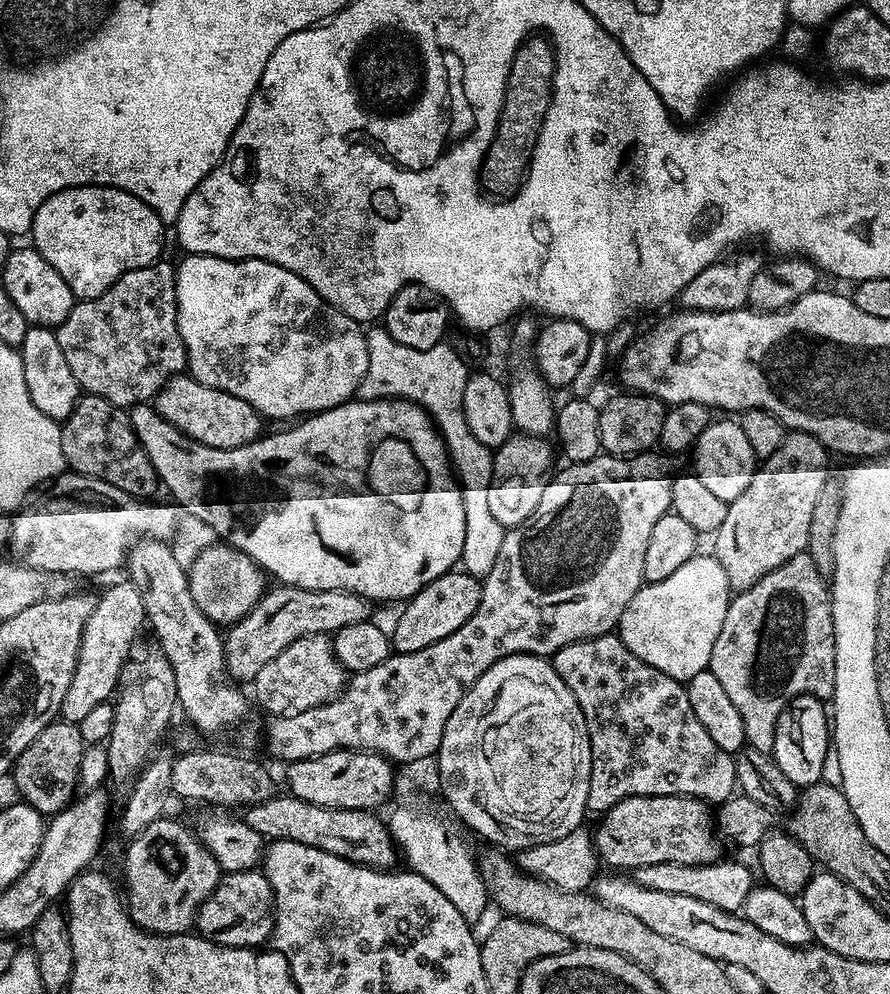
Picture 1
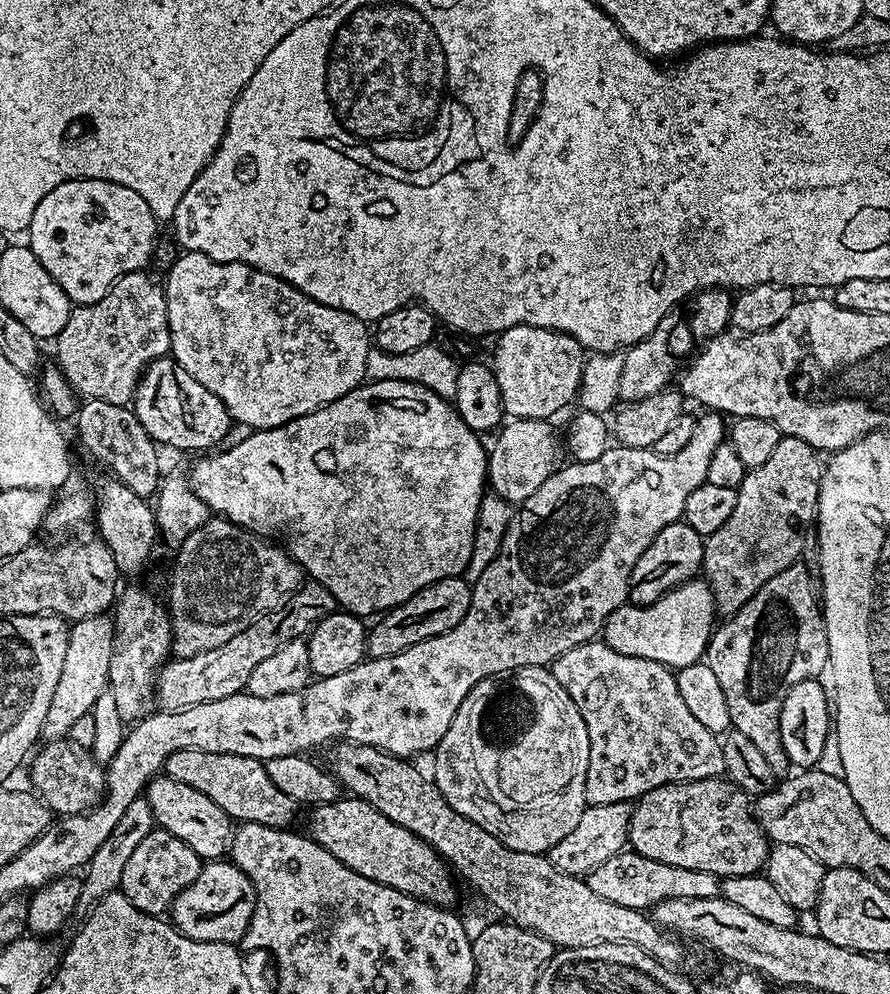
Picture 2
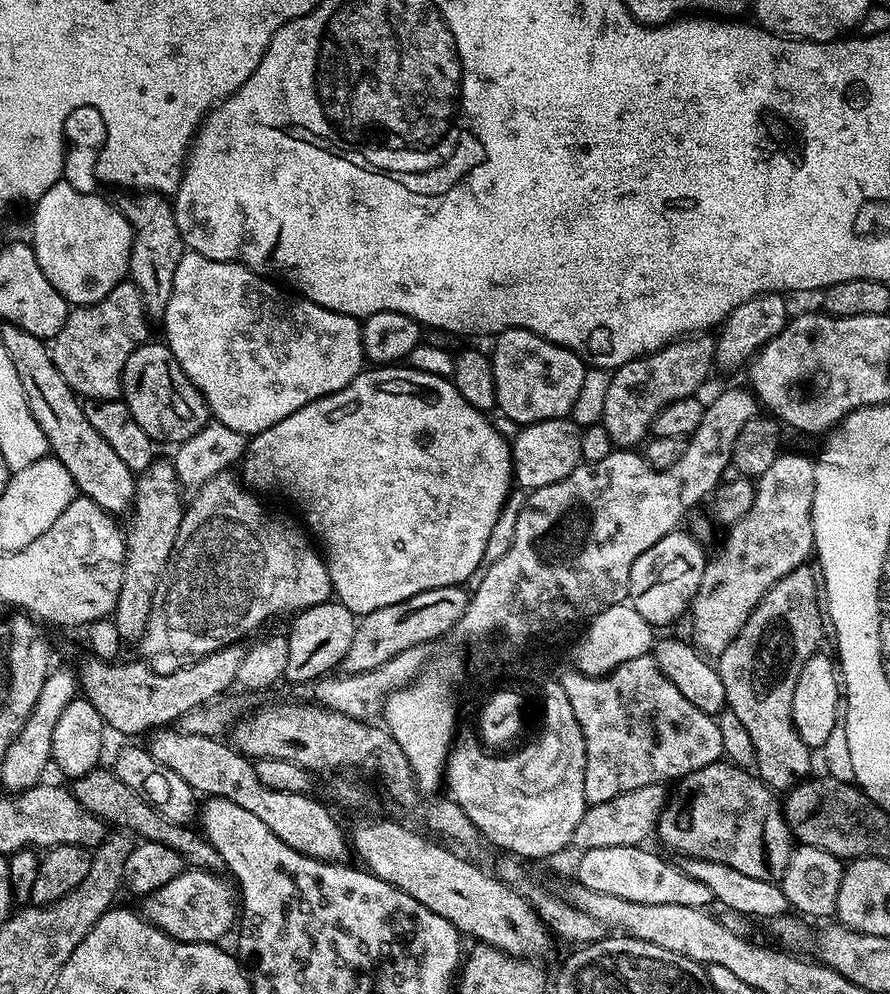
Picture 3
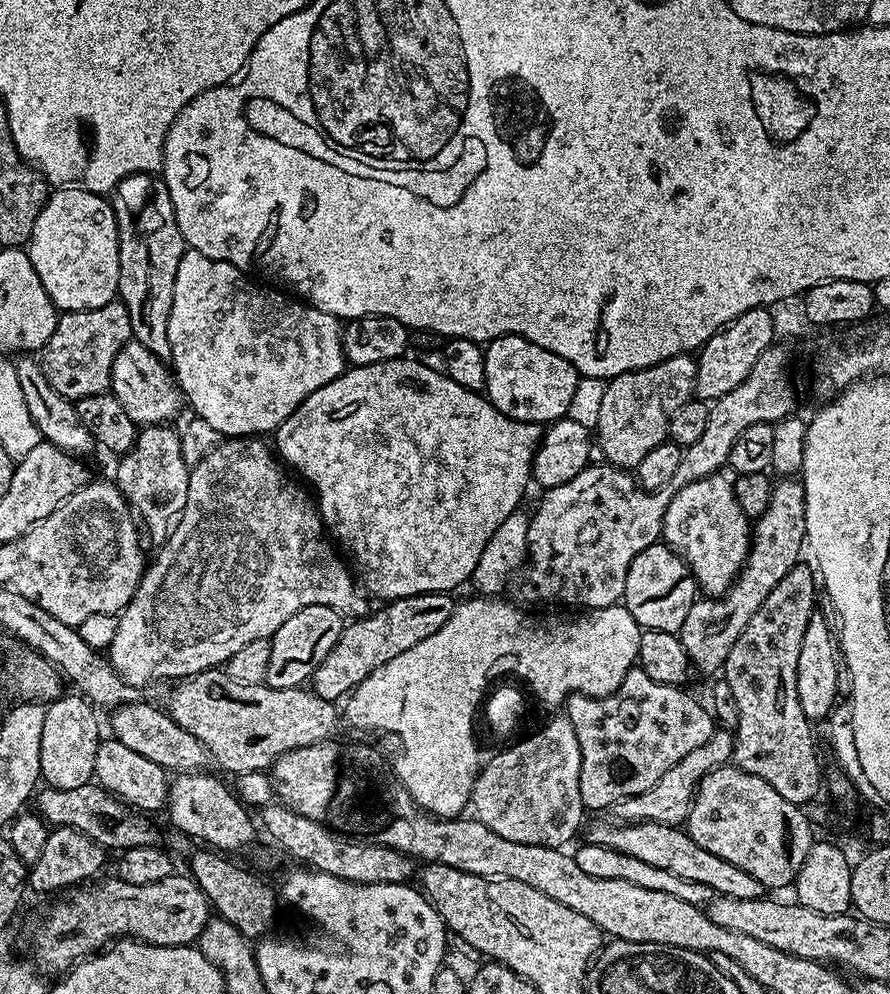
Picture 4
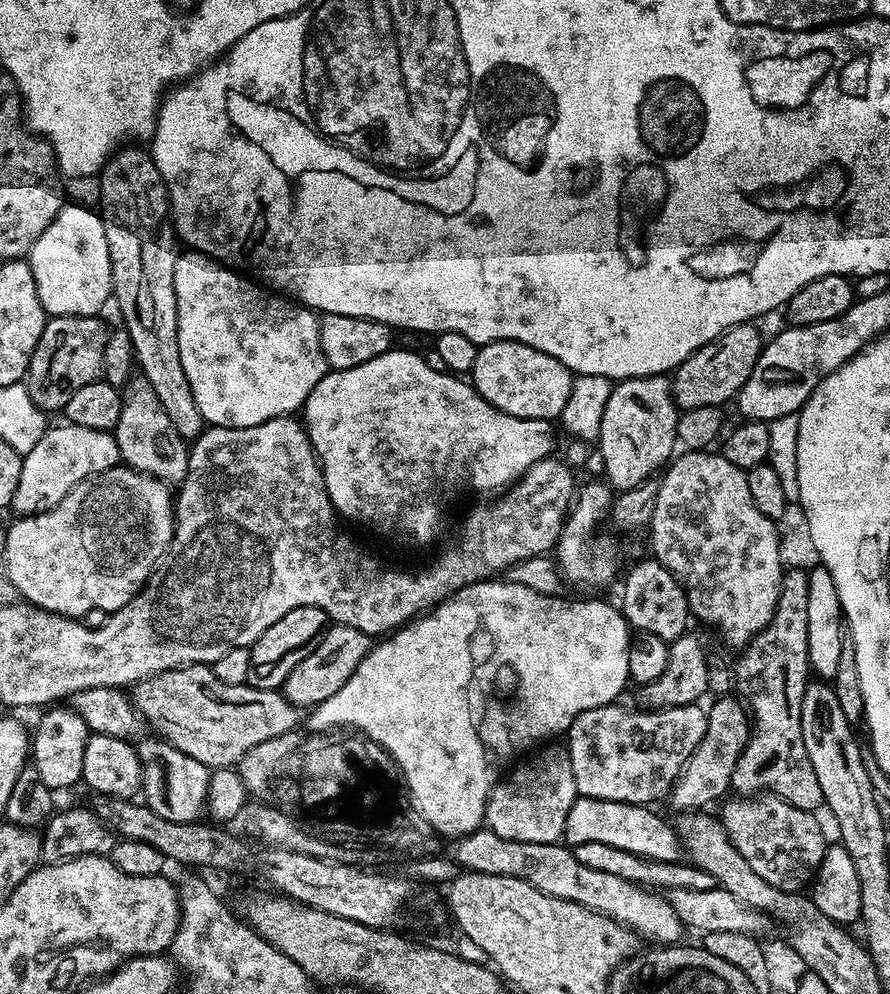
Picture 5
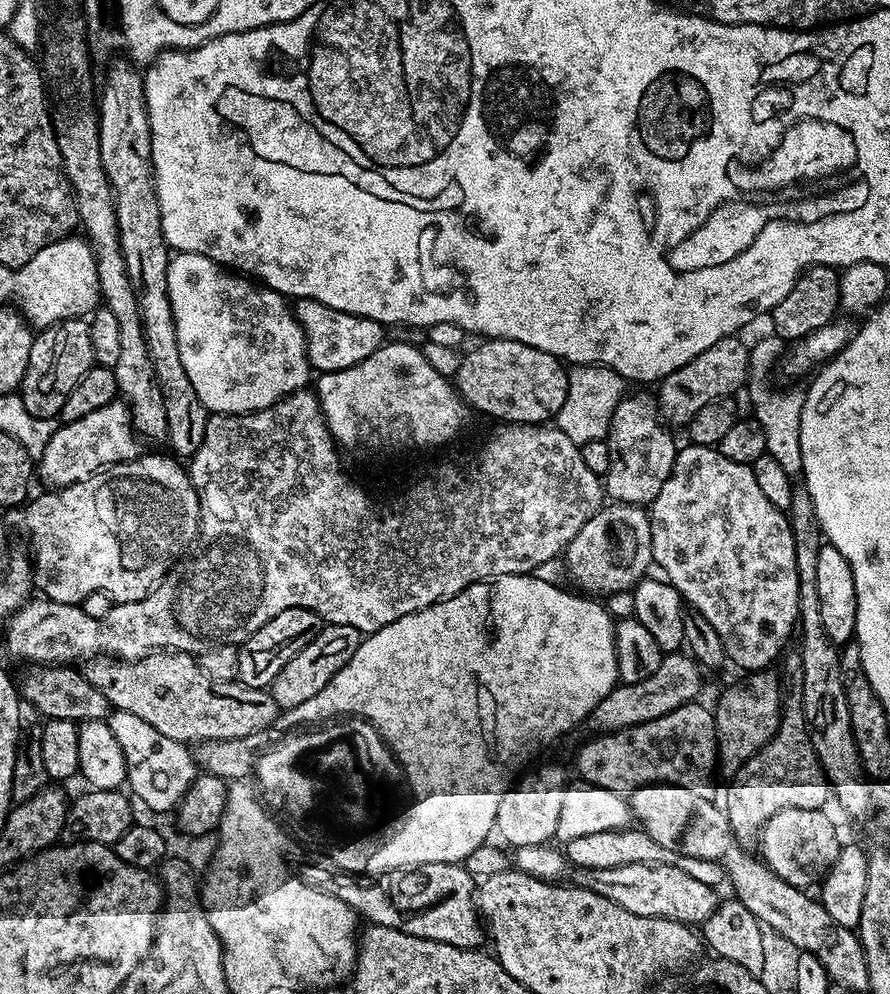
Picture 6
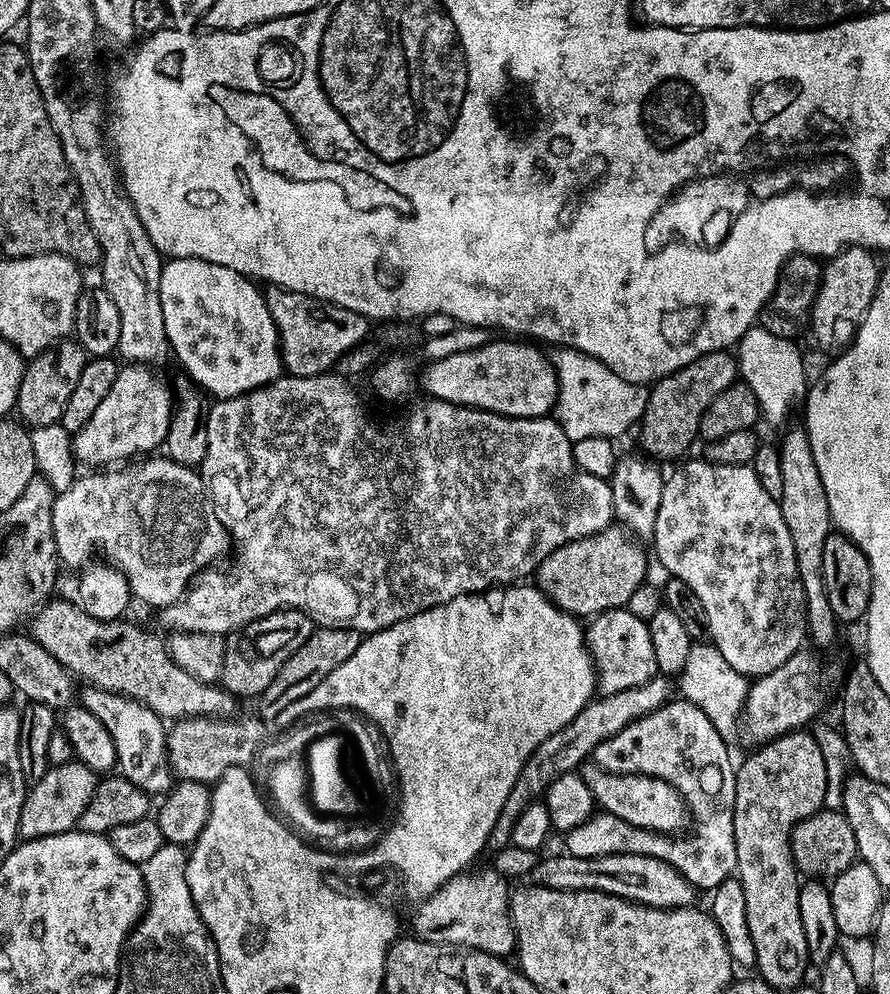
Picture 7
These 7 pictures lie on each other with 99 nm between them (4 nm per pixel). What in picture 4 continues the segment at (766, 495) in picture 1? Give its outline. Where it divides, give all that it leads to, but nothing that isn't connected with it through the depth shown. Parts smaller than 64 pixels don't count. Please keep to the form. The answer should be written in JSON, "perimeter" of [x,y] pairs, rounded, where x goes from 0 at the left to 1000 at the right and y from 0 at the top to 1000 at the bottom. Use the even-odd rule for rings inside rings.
{"perimeter":[[[876,481],[867,488],[865,509],[861,517],[848,520],[845,533],[845,551],[836,566],[836,572],[827,584],[810,600],[783,602],[771,618],[762,637],[769,646],[776,671],[787,676],[808,677],[816,662],[829,646],[829,638],[838,634],[843,622],[861,606],[865,594],[888,577],[894,567],[900,566],[899,554],[906,551],[906,505],[903,489],[894,481]]]}

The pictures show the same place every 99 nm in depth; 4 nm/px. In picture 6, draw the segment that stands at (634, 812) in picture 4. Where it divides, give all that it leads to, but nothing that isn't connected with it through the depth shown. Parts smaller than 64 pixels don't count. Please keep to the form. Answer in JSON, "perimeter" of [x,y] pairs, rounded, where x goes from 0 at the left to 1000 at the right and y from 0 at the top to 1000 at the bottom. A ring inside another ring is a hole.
{"perimeter":[[[852,674],[842,677],[838,684],[834,684],[818,691],[809,700],[804,712],[801,711],[801,724],[803,726],[806,768],[809,775],[816,781],[827,779],[838,766],[842,765],[852,755],[856,754],[867,744],[867,740],[873,736],[879,719],[879,690],[875,681],[872,681],[865,674]]]}

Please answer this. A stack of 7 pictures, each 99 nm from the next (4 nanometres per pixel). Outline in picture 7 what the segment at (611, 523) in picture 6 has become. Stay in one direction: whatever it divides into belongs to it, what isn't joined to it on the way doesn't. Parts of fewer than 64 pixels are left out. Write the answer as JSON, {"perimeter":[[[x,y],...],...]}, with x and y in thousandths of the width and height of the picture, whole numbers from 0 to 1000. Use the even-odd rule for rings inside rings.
{"perimeter":[[[684,529],[669,535],[666,539],[640,543],[631,550],[622,552],[612,563],[606,564],[604,591],[625,611],[648,622],[664,622],[684,612],[700,612],[707,607],[704,604],[718,594],[719,587],[728,575],[728,559],[718,546],[722,547],[697,529]]]}

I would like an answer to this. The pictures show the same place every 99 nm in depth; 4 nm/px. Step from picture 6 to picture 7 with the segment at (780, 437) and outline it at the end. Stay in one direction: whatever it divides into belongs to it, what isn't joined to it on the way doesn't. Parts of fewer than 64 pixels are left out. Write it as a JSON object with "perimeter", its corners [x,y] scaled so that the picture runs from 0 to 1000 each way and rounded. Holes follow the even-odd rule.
{"perimeter":[[[846,328],[838,332],[830,346],[826,347],[825,357],[830,381],[847,396],[856,415],[857,426],[887,426],[885,418],[890,409],[907,399],[910,389],[910,378],[903,375],[903,358],[899,355],[894,342],[874,340],[865,332]]]}

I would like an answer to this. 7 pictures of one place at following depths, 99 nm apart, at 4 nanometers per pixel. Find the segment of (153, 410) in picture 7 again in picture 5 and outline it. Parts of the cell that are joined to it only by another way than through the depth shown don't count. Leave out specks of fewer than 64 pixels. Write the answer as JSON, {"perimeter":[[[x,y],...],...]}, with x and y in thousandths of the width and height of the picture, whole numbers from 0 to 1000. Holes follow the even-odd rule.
{"perimeter":[[[67,425],[64,431],[55,430],[43,441],[43,447],[26,458],[24,480],[12,505],[19,518],[40,518],[44,514],[64,508],[83,489],[136,466],[133,445],[126,435],[101,433],[101,429],[88,429]]]}

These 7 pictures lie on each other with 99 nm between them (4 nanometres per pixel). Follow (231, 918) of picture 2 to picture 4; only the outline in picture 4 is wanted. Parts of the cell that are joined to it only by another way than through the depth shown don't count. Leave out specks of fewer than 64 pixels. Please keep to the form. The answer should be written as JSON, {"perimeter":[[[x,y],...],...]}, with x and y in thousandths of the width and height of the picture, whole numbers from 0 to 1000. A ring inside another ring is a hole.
{"perimeter":[[[194,879],[164,891],[125,884],[78,896],[73,905],[51,920],[36,942],[35,965],[46,979],[66,983],[87,968],[122,953],[127,944],[147,944],[173,952],[216,952],[224,947],[236,925],[236,910],[215,880]]]}

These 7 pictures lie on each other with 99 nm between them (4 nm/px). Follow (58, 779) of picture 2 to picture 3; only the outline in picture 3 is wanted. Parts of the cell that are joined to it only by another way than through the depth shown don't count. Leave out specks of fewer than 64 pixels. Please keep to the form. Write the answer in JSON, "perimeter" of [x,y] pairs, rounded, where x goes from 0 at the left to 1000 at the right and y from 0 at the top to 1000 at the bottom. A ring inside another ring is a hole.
{"perimeter":[[[110,771],[104,777],[98,777],[94,781],[84,782],[80,786],[79,796],[97,815],[106,818],[110,824],[129,831],[135,835],[145,835],[158,846],[182,847],[182,851],[191,851],[196,859],[200,859],[207,864],[208,870],[227,873],[230,875],[243,875],[248,872],[249,866],[245,855],[234,846],[219,832],[210,829],[197,829],[187,823],[173,811],[169,811],[142,787],[137,787],[130,782],[129,776],[117,774]]]}

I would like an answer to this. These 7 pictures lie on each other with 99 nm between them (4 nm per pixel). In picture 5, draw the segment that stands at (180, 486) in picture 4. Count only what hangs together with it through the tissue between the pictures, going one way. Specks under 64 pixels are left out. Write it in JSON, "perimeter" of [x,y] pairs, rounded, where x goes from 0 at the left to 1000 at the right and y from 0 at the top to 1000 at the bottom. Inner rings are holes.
{"perimeter":[[[156,376],[145,381],[137,394],[135,420],[128,432],[133,445],[135,462],[143,470],[162,475],[188,487],[206,486],[209,473],[212,471],[212,444],[207,443],[200,433],[196,433],[187,412],[182,412],[182,404],[178,404],[178,396]]]}

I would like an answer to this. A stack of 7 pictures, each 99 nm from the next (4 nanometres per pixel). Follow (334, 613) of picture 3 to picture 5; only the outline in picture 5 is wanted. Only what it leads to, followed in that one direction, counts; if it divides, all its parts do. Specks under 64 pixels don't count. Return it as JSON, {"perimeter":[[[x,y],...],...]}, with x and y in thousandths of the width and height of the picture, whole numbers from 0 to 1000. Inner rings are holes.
{"perimeter":[[[353,610],[331,612],[326,614],[326,618],[312,622],[312,626],[308,626],[308,630],[303,630],[303,634],[296,636],[279,653],[281,658],[280,690],[313,693],[321,686],[326,674],[330,674],[330,670],[335,670],[335,666],[339,666],[344,658],[348,658],[358,650],[370,631],[369,620],[362,613]]]}

